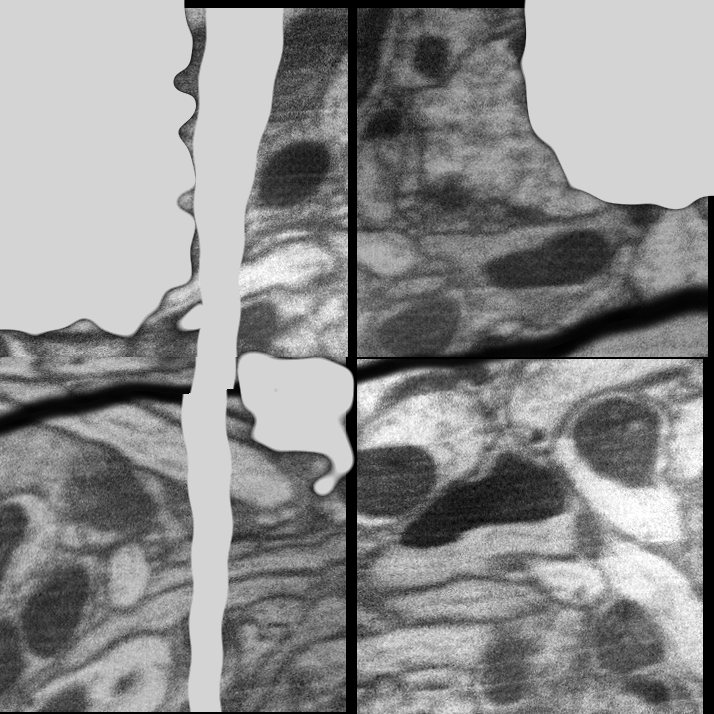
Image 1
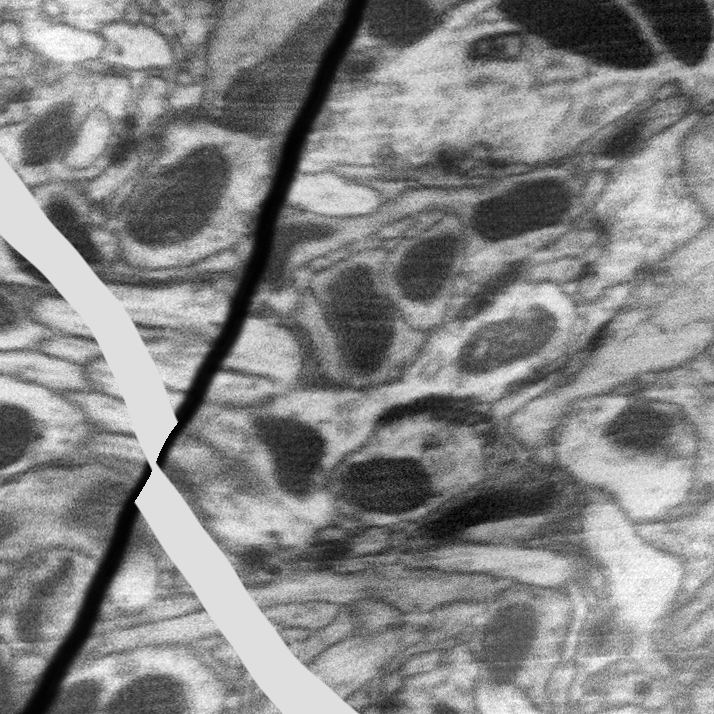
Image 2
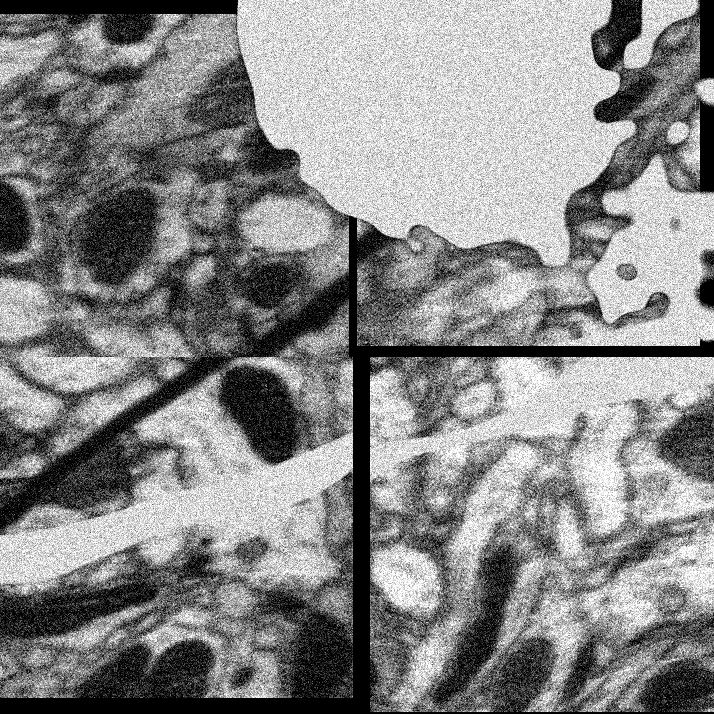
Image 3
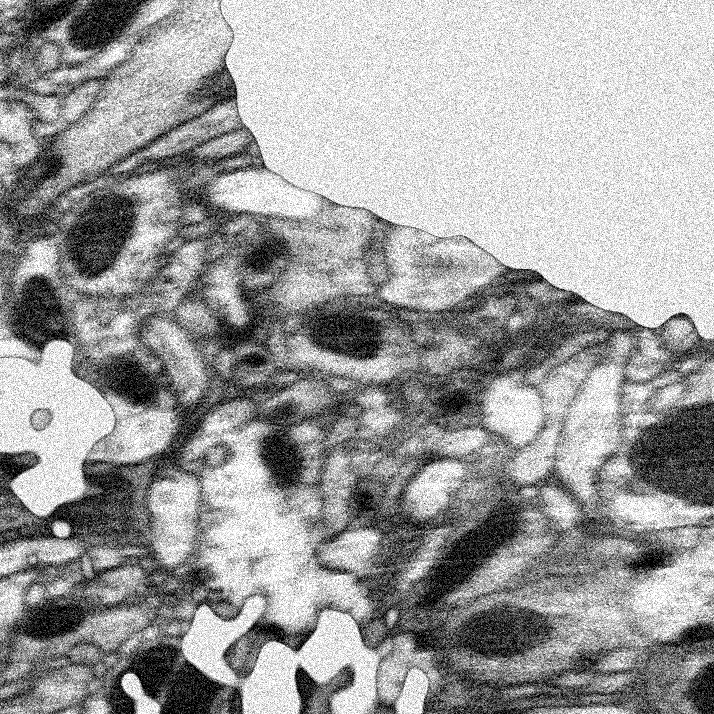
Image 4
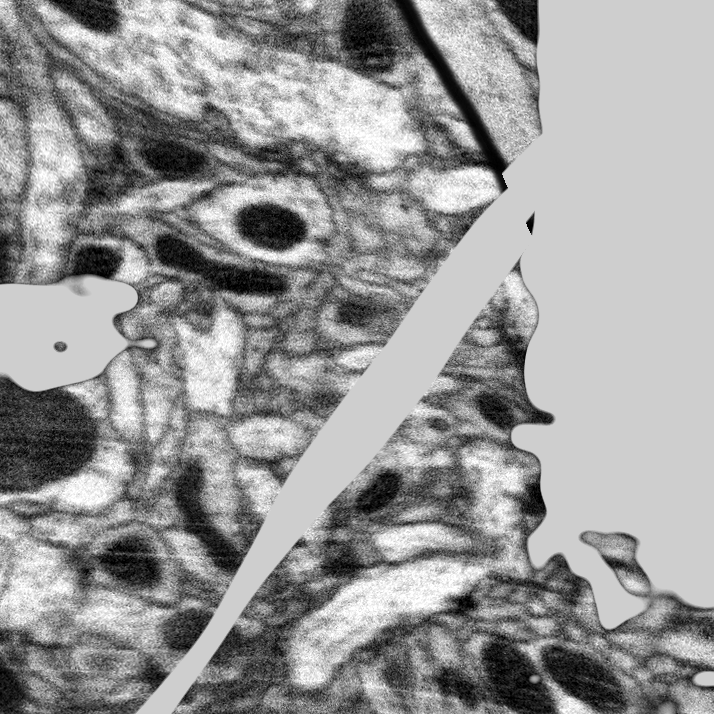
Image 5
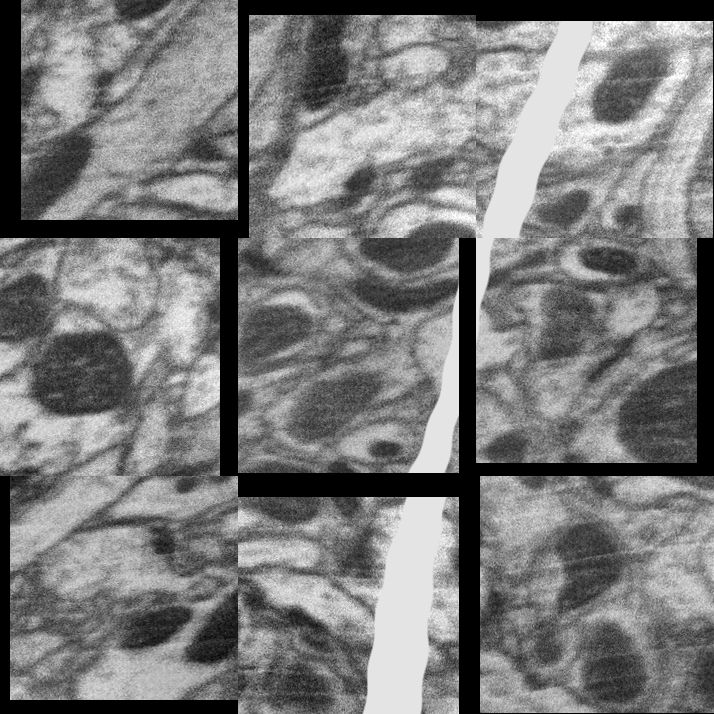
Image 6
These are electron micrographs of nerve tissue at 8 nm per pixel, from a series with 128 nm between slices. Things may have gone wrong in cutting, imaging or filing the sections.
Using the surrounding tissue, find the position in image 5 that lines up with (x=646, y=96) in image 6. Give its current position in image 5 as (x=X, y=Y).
(x=69, y=11)

